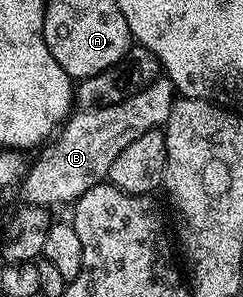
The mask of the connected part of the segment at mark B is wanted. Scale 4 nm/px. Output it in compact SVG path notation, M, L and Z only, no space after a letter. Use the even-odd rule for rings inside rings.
M162 76L156 78L146 90L119 104L94 110L77 110L60 127L56 137L40 151L42 154L34 162L32 159L23 179L24 201L30 206L54 208L60 202L72 204L83 196L83 192L102 185L108 179L111 164L115 164L115 156L119 156L127 144L139 140L143 132L164 127L174 97L173 83Z

